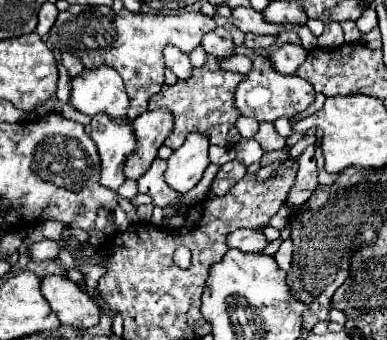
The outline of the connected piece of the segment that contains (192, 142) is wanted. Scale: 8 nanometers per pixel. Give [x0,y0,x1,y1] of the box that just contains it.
[164,132,208,194]

